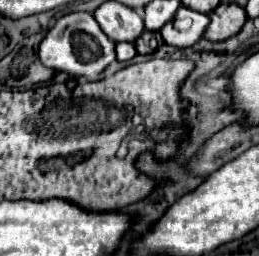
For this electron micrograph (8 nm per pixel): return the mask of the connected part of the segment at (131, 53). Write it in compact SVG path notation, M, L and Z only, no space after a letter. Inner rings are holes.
M117 43L115 51L117 51L117 61L131 61L137 55L133 43Z

